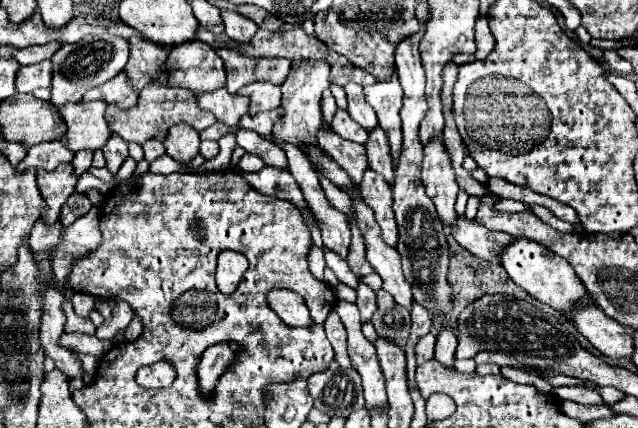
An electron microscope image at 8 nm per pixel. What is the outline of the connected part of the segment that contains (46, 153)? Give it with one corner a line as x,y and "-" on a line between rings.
50,140
42,142
38,146
30,146
26,158
18,164
18,172
24,172
26,168
46,168
54,170
62,162
72,162
72,152
66,148
64,140

